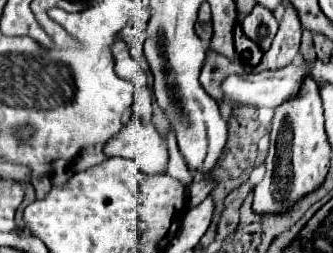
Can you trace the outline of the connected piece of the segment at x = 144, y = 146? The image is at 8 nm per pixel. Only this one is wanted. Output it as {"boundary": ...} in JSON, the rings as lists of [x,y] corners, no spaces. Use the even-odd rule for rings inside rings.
{"boundary":[[[140,119],[128,121],[106,145],[106,157],[124,157],[140,163],[142,171],[148,175],[162,173],[168,163],[168,149],[158,129]]]}

